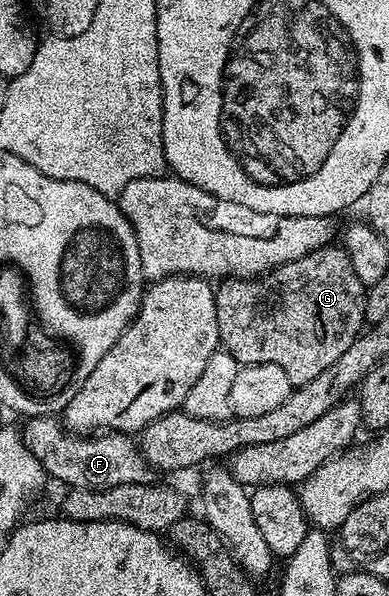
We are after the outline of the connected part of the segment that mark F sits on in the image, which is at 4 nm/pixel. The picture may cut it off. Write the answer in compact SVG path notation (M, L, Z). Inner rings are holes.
M56 416L31 417L24 422L23 432L29 449L50 478L62 481L69 489L110 489L123 483L151 485L155 470L128 433L103 432L96 435L70 433Z

